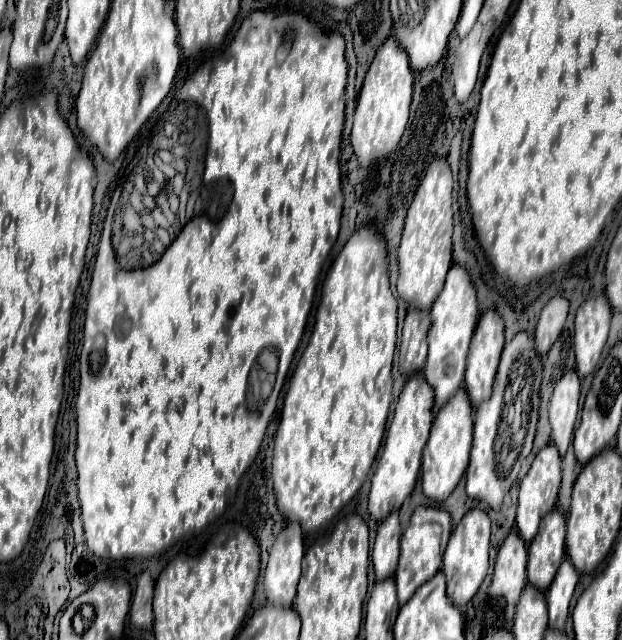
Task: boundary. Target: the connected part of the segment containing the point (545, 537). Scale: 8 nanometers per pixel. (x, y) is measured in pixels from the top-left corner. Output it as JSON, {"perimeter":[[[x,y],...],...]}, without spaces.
{"perimeter":[[[553,509],[543,517],[535,539],[529,545],[527,577],[529,583],[547,589],[565,555],[565,515]]]}

